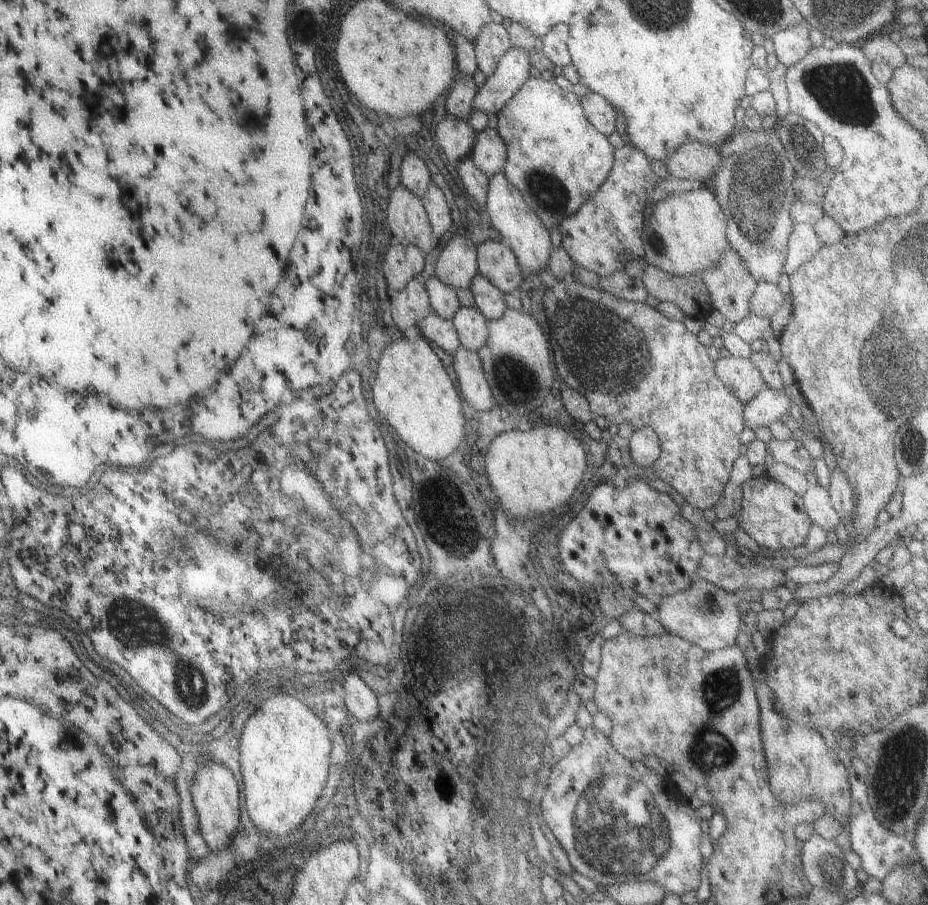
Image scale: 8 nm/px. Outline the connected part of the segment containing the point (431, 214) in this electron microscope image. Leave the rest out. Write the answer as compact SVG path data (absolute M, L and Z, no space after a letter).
M431 182L429 188L425 190L425 194L421 196L420 201L427 215L432 235L435 241L438 241L452 224L449 217L451 210L447 207L444 194Z

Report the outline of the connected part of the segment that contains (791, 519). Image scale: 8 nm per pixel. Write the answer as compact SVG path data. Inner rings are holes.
M766 474L751 477L747 482L743 482L737 522L761 550L773 552L801 545L812 526L805 514L801 497L783 484L771 480Z

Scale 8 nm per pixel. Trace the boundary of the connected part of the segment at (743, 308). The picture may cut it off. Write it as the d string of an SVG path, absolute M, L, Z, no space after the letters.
M731 248L721 254L715 269L700 272L699 278L707 290L710 309L717 310L726 322L734 324L749 314L749 297L756 282Z

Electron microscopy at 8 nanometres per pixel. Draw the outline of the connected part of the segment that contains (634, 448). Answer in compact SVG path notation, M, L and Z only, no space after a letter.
M648 426L632 429L628 449L634 465L649 468L657 460L660 451L657 435Z

